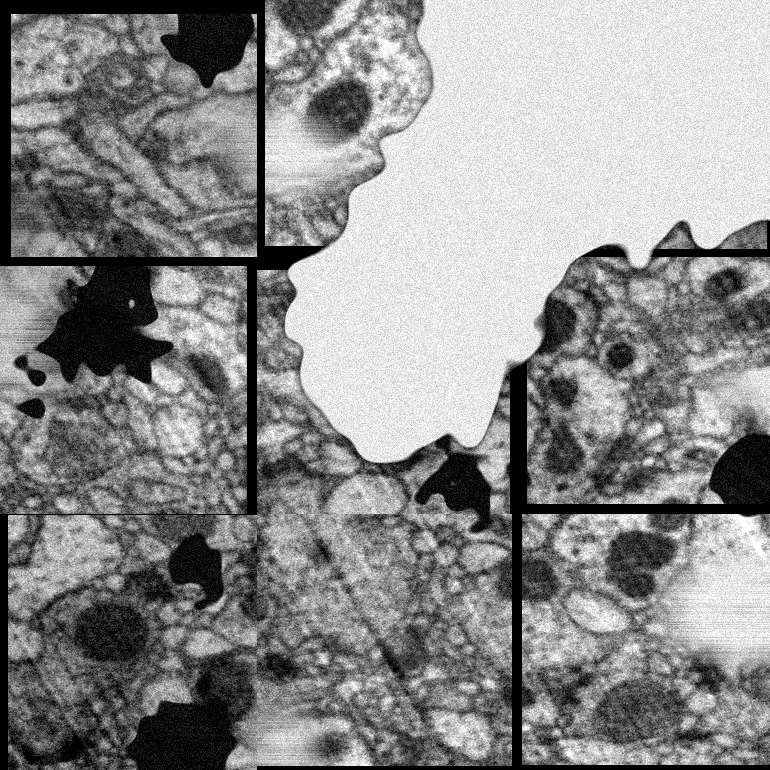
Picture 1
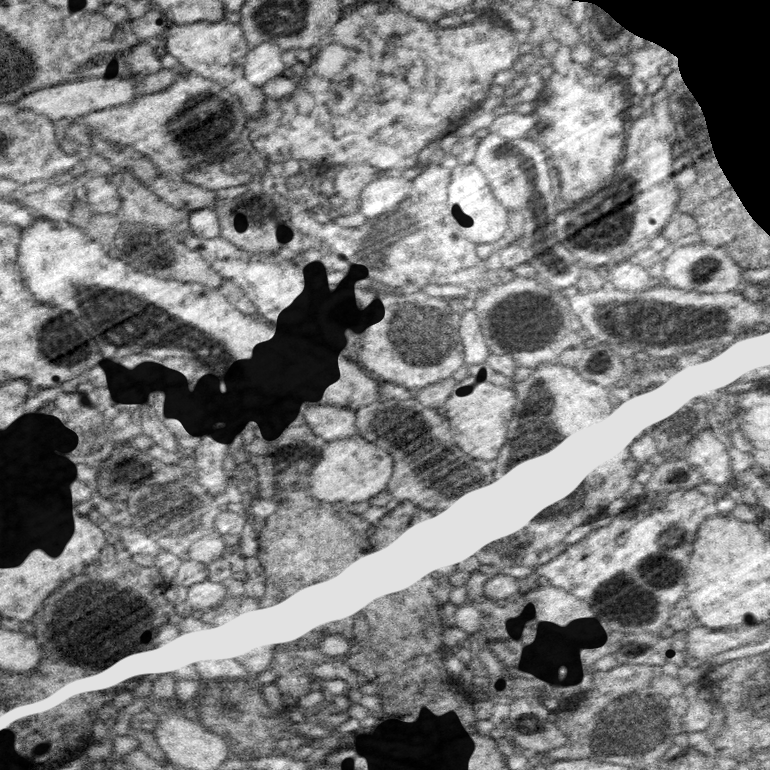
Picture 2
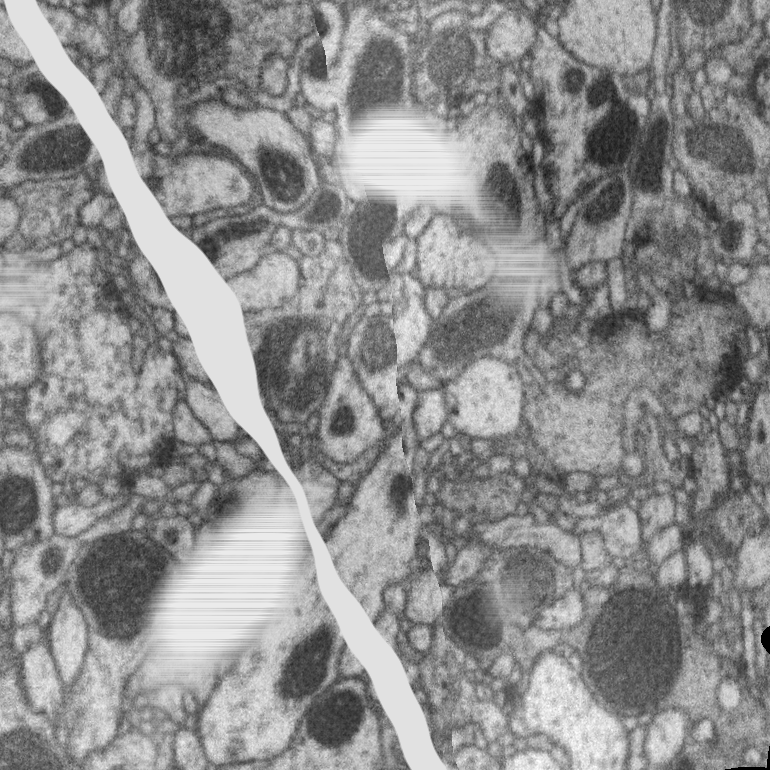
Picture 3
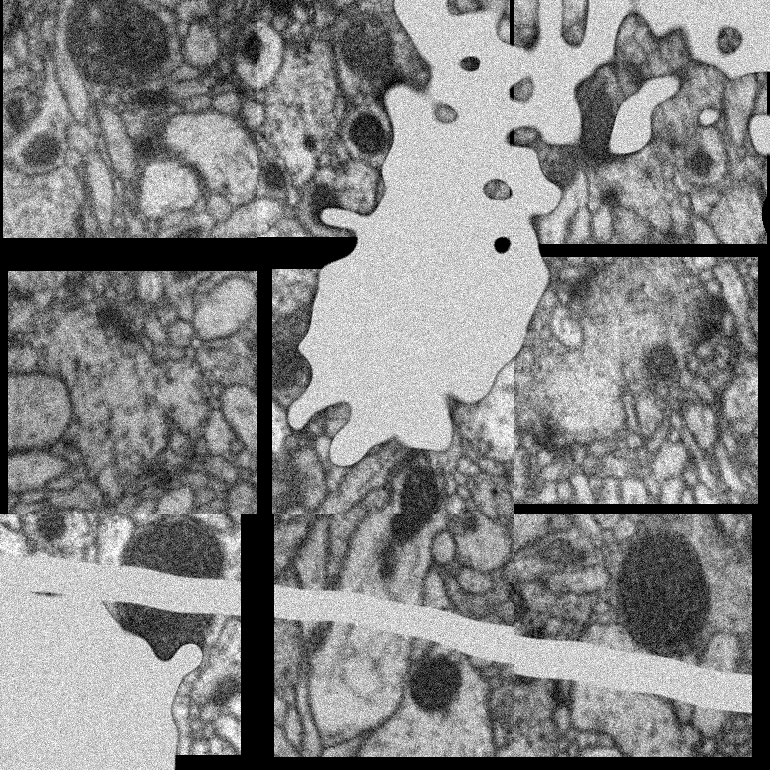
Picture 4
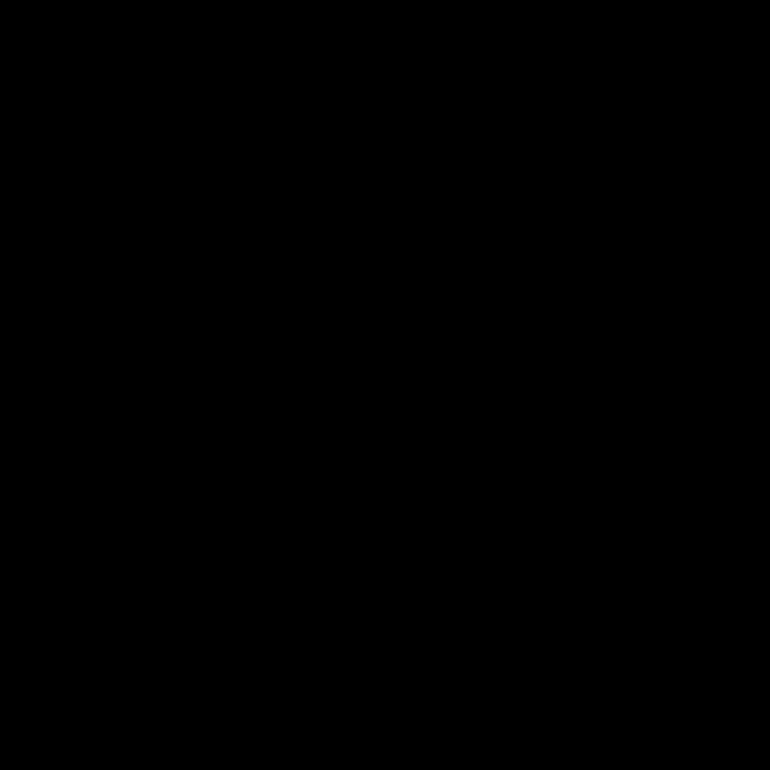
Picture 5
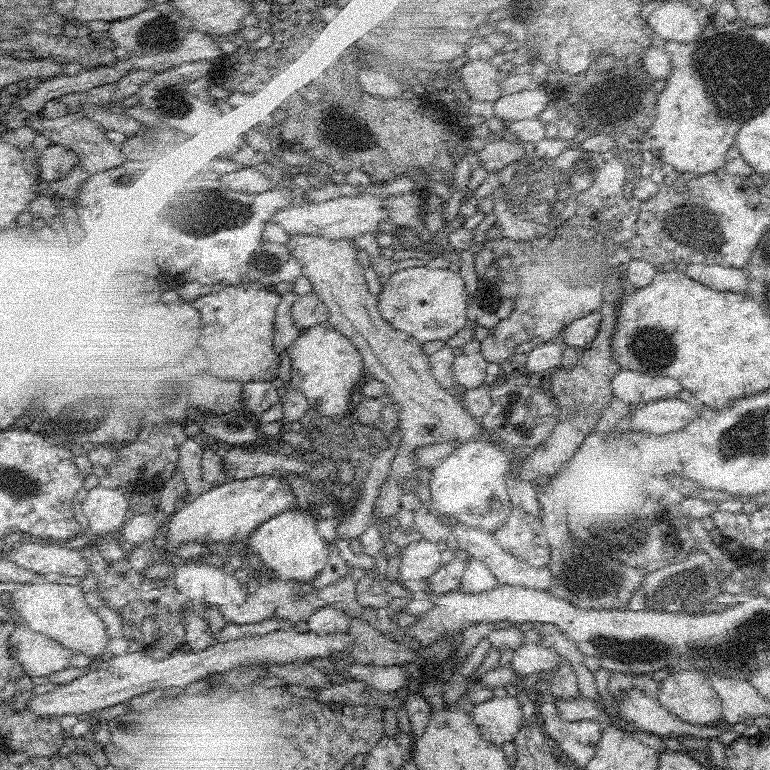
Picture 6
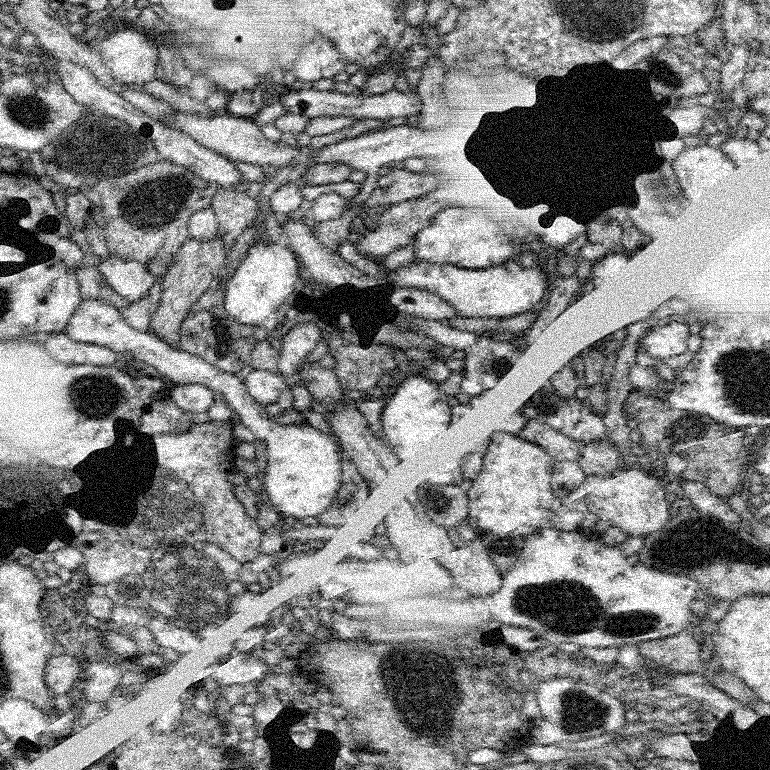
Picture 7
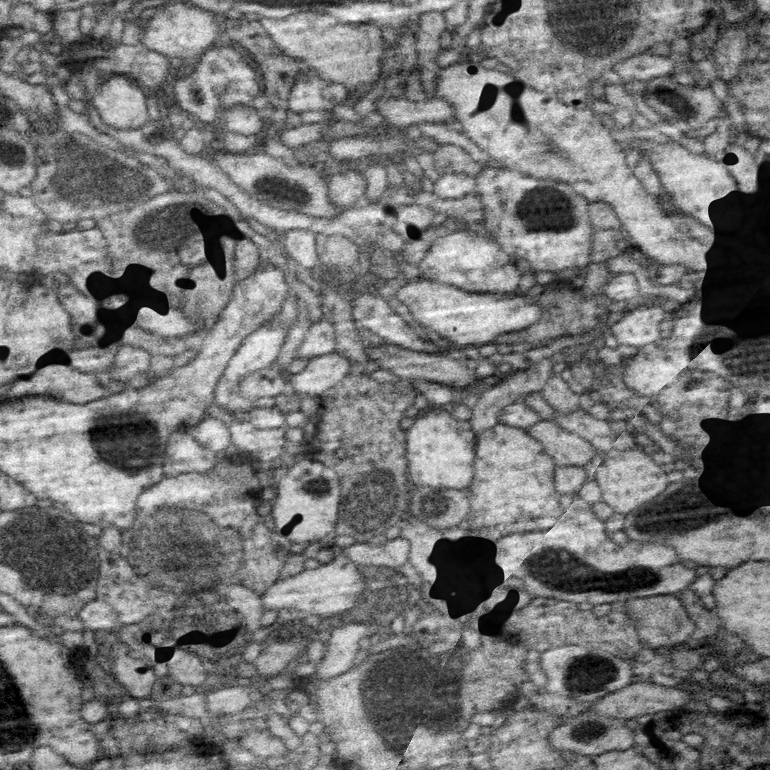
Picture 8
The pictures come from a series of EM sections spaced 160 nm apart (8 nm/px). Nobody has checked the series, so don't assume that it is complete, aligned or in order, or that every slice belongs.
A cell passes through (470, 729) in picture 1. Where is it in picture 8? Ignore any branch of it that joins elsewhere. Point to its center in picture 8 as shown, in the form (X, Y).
(522, 747)

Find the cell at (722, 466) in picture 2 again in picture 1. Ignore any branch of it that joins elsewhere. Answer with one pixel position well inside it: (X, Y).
(710, 418)

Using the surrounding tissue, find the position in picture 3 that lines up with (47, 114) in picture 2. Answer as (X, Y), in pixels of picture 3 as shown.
(82, 736)

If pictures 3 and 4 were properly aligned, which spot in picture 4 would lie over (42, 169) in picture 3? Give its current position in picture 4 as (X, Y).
(12, 184)

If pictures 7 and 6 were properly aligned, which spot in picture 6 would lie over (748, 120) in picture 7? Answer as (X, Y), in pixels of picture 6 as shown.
(53, 688)

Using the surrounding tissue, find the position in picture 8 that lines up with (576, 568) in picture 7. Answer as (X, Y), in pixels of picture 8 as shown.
(569, 531)

